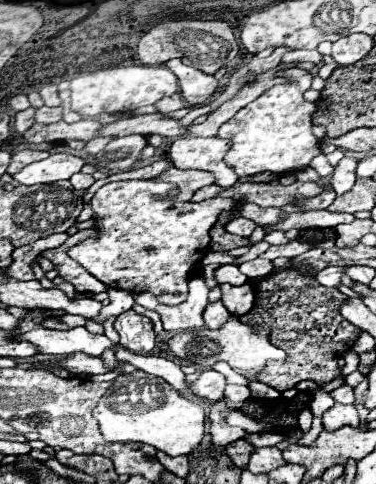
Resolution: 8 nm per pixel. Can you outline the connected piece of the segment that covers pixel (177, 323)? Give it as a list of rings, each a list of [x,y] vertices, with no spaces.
[[[195,277],[189,281],[189,297],[177,305],[177,307],[169,307],[163,303],[157,303],[151,293],[141,293],[135,295],[135,303],[143,305],[145,309],[157,311],[161,321],[163,321],[163,329],[165,331],[191,331],[191,329],[203,329],[207,327],[203,321],[203,311],[207,307],[207,285],[203,281],[203,277]]]

